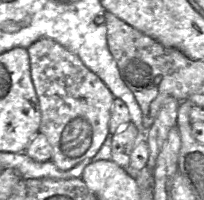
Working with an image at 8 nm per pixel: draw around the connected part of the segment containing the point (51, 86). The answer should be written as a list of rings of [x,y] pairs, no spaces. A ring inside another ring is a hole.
[[[41,38],[27,48],[31,80],[38,98],[41,121],[39,132],[52,147],[51,161],[67,171],[85,159],[96,155],[109,136],[109,121],[114,96],[106,85],[91,72],[77,55],[49,38]]]

